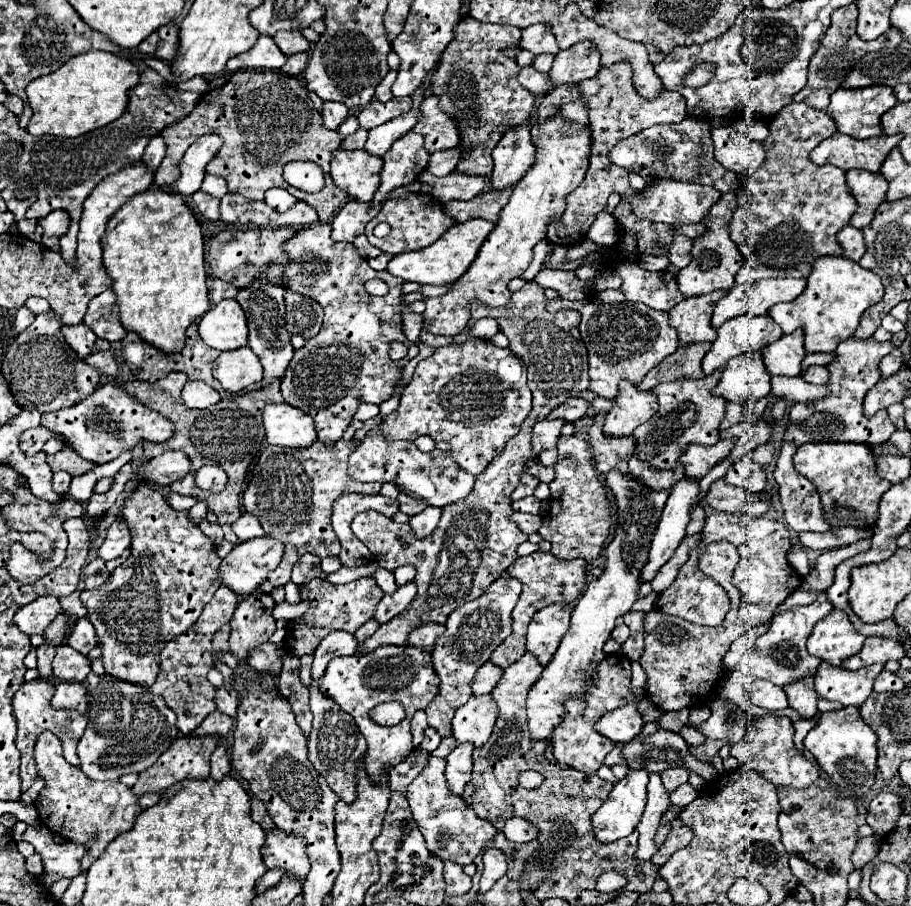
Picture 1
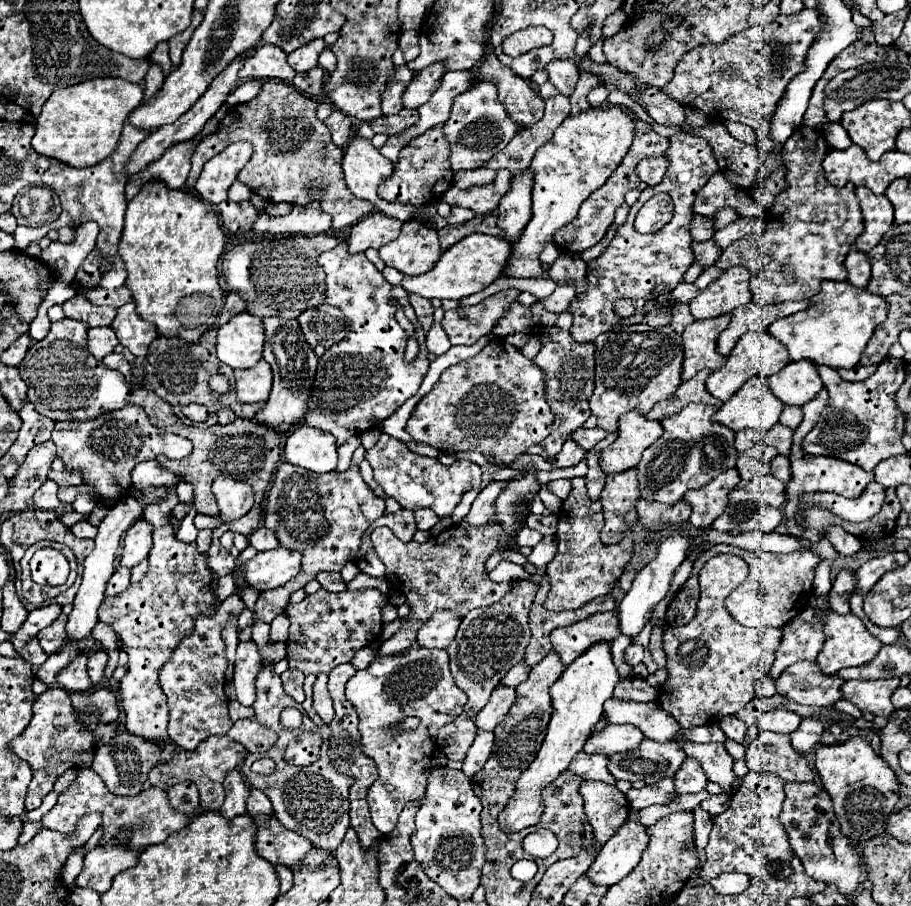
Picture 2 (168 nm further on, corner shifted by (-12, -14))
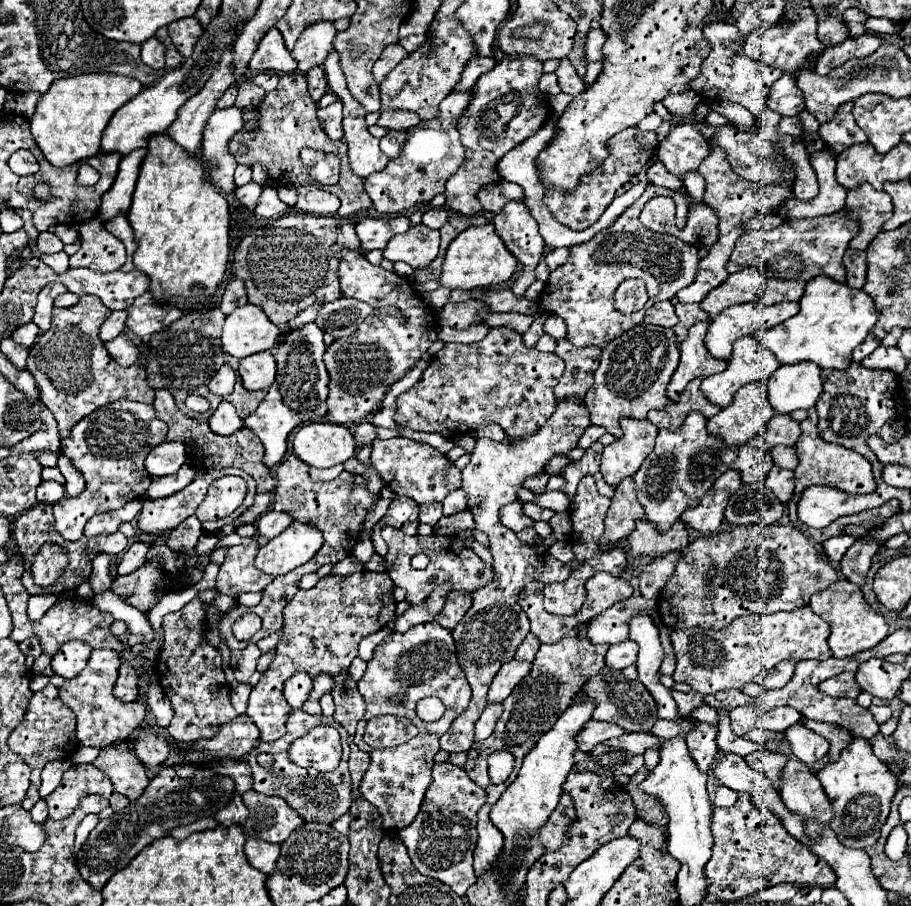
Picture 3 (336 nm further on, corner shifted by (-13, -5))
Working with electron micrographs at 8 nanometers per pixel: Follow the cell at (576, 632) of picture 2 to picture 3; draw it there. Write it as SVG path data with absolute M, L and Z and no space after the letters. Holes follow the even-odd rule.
M633 595L625 601L615 603L607 611L603 611L599 617L591 619L587 627L587 635L591 643L621 643L629 639L627 621L631 621L639 611L647 611L647 615L655 615L655 601L645 599L643 595Z

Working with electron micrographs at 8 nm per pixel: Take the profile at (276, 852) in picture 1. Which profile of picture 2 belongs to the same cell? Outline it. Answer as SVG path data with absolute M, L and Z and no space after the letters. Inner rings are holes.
M258 816L256 826L258 854L274 866L284 864L294 870L300 864L300 860L304 860L306 852L310 852L312 848L312 844L306 838L298 836L292 830L286 830L274 816Z

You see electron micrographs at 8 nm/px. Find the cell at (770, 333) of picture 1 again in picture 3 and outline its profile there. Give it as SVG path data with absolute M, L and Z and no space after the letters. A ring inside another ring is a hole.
M747 335L747 337L741 337L739 341L735 341L733 355L727 363L727 369L723 373L717 373L717 375L703 379L701 391L709 399L709 403L715 403L717 407L723 409L723 407L731 405L731 399L739 391L739 387L753 383L753 381L767 381L777 367L779 367L779 361L775 359L775 355L771 351L765 351L765 347L759 341L755 341L751 335Z

